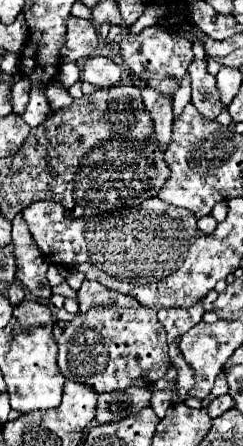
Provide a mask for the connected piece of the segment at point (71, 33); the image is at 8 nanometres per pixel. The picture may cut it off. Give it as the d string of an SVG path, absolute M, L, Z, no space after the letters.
M70 16L66 22L66 42L60 50L62 62L76 62L90 58L96 50L96 30L88 20Z

